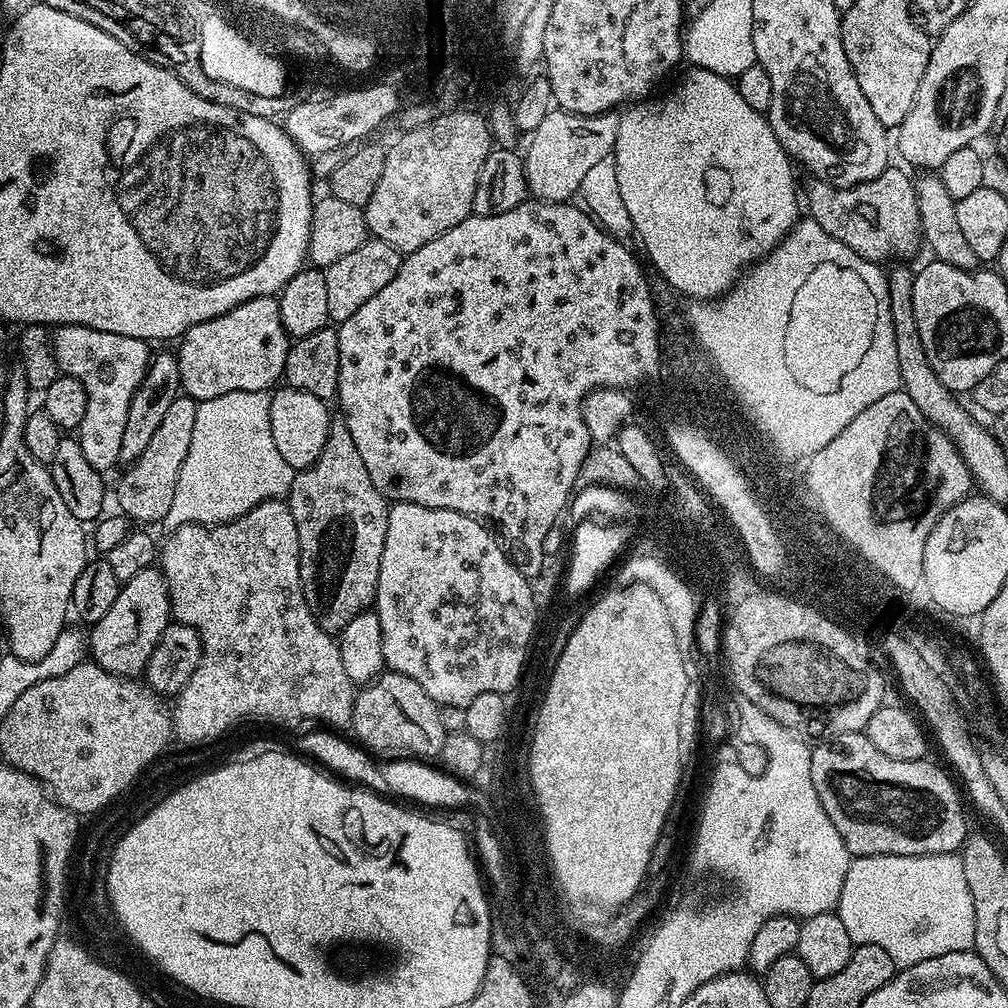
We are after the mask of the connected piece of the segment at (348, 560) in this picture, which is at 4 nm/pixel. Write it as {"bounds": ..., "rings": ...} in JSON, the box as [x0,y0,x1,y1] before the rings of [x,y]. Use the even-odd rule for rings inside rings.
{"bounds":[286,426,389,618],"rings":[[[340,426],[333,431],[328,437],[328,445],[324,447],[324,454],[310,468],[297,471],[292,478],[292,487],[286,493],[286,502],[290,506],[290,510],[294,514],[294,522],[298,526],[298,542],[300,543],[301,553],[305,557],[320,556],[320,569],[316,572],[316,588],[320,593],[317,594],[316,600],[314,596],[314,612],[317,617],[324,616],[344,616],[343,618],[351,618],[357,616],[360,612],[369,611],[373,607],[376,598],[376,588],[380,584],[380,559],[382,558],[382,550],[386,542],[386,530],[388,529],[388,510],[389,501],[383,492],[376,488],[374,482],[370,478],[370,474],[366,470],[366,466],[362,462],[362,454],[358,454],[358,450],[354,446],[354,442],[350,438],[348,429]]]}

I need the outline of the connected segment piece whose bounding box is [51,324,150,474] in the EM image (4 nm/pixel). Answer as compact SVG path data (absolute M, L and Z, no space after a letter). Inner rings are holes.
M62 324L51 333L56 367L63 375L78 378L86 390L86 414L78 429L78 439L86 462L101 474L108 474L120 460L122 433L130 402L150 363L149 341L87 328L84 324Z

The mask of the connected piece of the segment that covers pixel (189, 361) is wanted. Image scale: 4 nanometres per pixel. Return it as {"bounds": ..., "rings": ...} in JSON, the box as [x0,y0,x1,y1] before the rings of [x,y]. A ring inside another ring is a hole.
{"bounds":[175,295,290,402],"rings":[[[275,295],[259,296],[242,302],[237,308],[223,312],[209,320],[190,326],[179,337],[180,352],[175,353],[180,371],[180,387],[183,395],[199,402],[218,398],[218,394],[231,392],[263,392],[284,375],[284,363],[290,347],[290,337],[280,321],[280,301]]]}

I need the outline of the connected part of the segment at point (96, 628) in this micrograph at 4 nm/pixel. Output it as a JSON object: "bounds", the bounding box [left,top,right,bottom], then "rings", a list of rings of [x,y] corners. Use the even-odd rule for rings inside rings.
{"bounds":[86,566,170,678],"rings":[[[153,566],[134,574],[134,578],[123,581],[118,598],[98,622],[91,625],[86,636],[86,648],[91,659],[102,670],[121,678],[136,678],[148,665],[150,654],[158,638],[168,629],[170,609],[168,606],[168,586],[164,573]]]}

